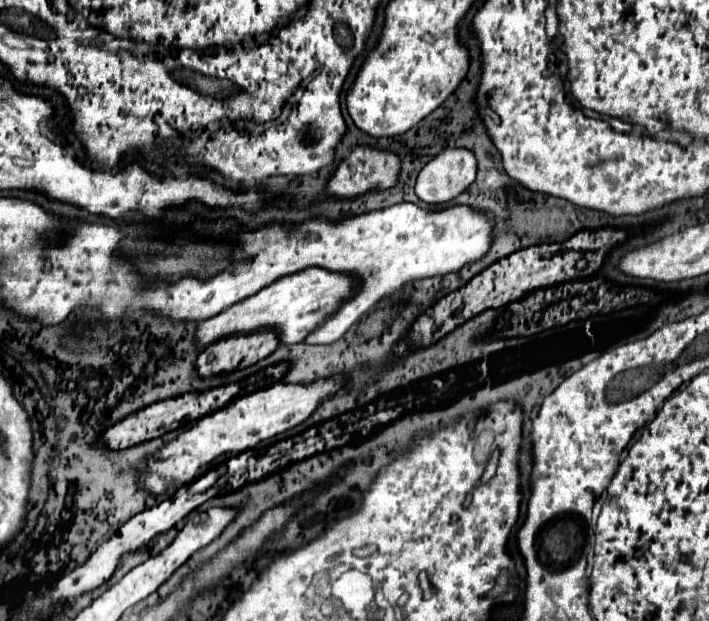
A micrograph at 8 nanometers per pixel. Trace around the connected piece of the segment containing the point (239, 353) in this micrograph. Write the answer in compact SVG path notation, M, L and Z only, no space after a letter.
M256 332L248 336L230 336L218 340L200 352L196 360L196 374L206 380L220 372L234 372L256 364L258 360L272 354L278 346L274 332Z

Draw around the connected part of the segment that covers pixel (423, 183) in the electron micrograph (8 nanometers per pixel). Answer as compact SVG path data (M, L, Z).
M444 150L420 170L414 192L426 204L444 204L460 196L474 178L476 158L470 150Z

